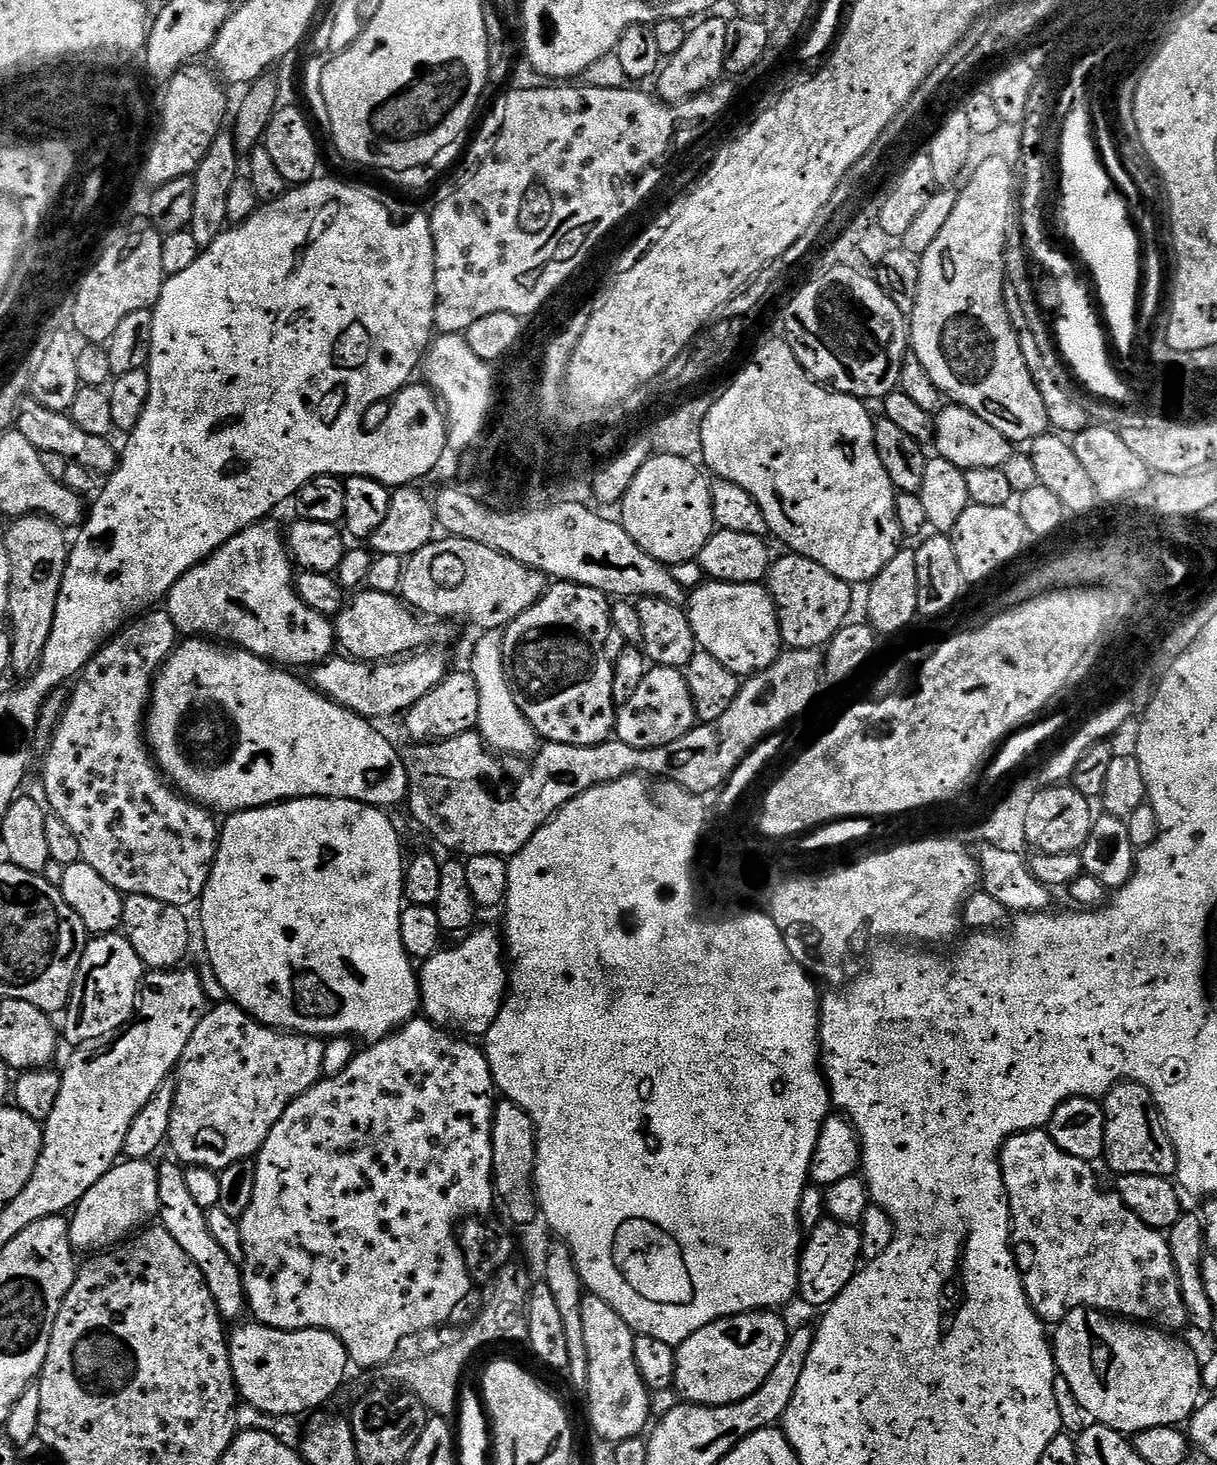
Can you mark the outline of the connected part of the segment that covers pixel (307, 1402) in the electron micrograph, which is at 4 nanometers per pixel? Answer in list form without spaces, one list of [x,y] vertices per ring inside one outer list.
[[[251,1322],[240,1332],[240,1360],[238,1356],[238,1396],[241,1401],[244,1400],[252,1408],[261,1408],[268,1416],[300,1416],[303,1412],[305,1414],[311,1413],[313,1410],[323,1409],[324,1403],[339,1390],[344,1384],[344,1375],[350,1369],[350,1361],[348,1358],[348,1351],[346,1346],[342,1346],[342,1342],[334,1334],[330,1334],[321,1328],[299,1328],[293,1332],[288,1332],[284,1328],[271,1328],[268,1324],[261,1324],[259,1322]]]

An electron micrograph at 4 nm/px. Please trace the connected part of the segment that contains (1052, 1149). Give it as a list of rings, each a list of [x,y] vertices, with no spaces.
[[[1044,1130],[1018,1132],[1004,1143],[1004,1149],[1000,1152],[1000,1169],[1006,1186],[1008,1205],[1012,1211],[1012,1253],[1017,1258],[1024,1258],[1027,1252],[1032,1252],[1032,1265],[1026,1268],[1023,1273],[1024,1289],[1028,1295],[1028,1303],[1038,1313],[1041,1320],[1052,1326],[1058,1325],[1075,1308],[1093,1308],[1099,1312],[1127,1318],[1130,1321],[1147,1322],[1149,1325],[1159,1326],[1164,1330],[1173,1330],[1172,1328],[1180,1328],[1183,1324],[1187,1325],[1189,1323],[1188,1311],[1182,1302],[1178,1274],[1174,1270],[1174,1262],[1170,1258],[1167,1235],[1159,1228],[1146,1226],[1146,1222],[1142,1222],[1142,1218],[1138,1218],[1138,1214],[1134,1214],[1124,1204],[1124,1199],[1120,1197],[1119,1192],[1115,1190],[1099,1192],[1092,1185],[1092,1168],[1093,1165],[1089,1161],[1074,1158],[1063,1152],[1053,1142],[1051,1135]]]

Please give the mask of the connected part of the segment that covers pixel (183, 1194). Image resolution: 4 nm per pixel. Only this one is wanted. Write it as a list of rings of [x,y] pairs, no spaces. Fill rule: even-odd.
[[[162,1178],[160,1180],[159,1202],[158,1216],[161,1225],[169,1230],[174,1240],[178,1242],[178,1246],[181,1246],[182,1250],[185,1250],[191,1260],[202,1270],[221,1317],[228,1322],[238,1319],[243,1312],[246,1312],[243,1271],[225,1254],[218,1246],[218,1242],[215,1242],[213,1235],[210,1234],[209,1227],[206,1226],[205,1209],[200,1208],[194,1202],[194,1198],[191,1197],[190,1190],[186,1189],[182,1178],[176,1178],[176,1180]]]

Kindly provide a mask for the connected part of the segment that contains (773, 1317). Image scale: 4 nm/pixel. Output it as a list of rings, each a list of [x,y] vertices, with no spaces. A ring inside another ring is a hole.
[[[776,1310],[763,1312],[743,1312],[737,1316],[727,1316],[721,1320],[702,1326],[686,1342],[676,1348],[676,1382],[675,1391],[680,1391],[679,1399],[690,1404],[733,1404],[746,1399],[754,1390],[758,1390],[770,1378],[774,1366],[778,1366],[778,1358],[782,1358],[782,1350],[786,1350],[786,1342],[790,1328],[784,1325],[781,1313]]]

